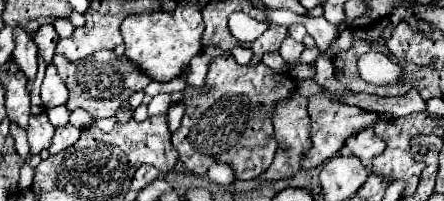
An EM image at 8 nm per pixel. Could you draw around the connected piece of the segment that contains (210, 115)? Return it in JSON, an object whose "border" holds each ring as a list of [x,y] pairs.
{"border":[[[223,55],[209,63],[205,87],[207,91],[195,85],[185,85],[183,89],[185,115],[179,131],[171,137],[179,161],[197,175],[205,175],[215,161],[227,161],[237,171],[237,179],[259,177],[267,171],[279,147],[273,127],[275,107],[295,95],[297,81],[287,73],[279,75],[263,63],[249,67],[239,65],[231,55]]]}

